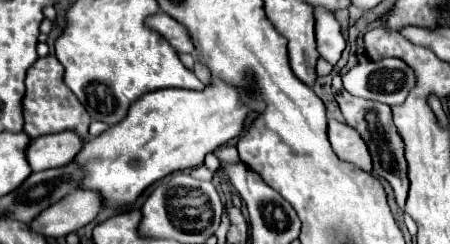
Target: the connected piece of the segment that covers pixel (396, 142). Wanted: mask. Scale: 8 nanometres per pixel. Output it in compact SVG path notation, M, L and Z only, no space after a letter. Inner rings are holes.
M336 75L332 79L332 93L334 93L334 99L338 101L340 105L340 111L346 119L348 125L352 125L360 135L362 139L366 141L366 145L370 147L370 155L372 155L372 161L374 161L374 175L378 177L384 177L394 193L396 193L396 203L400 205L400 209L404 207L404 201L406 201L406 195L408 195L408 177L406 177L406 159L404 159L404 143L392 123L392 113L390 113L390 107L386 103L378 103L378 101L370 101L370 99L360 99L360 97L354 97L350 95L344 87L342 87L342 79L340 75Z

